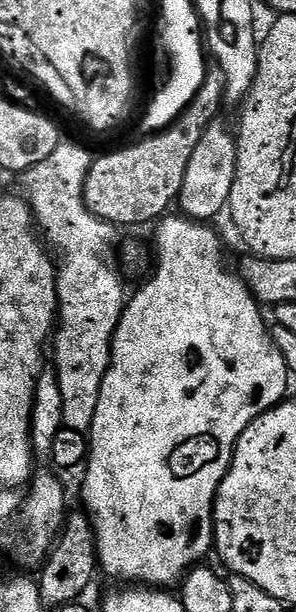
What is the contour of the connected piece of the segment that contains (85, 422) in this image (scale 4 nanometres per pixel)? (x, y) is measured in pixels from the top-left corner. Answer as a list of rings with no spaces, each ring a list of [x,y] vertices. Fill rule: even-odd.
[[[63,140],[57,147],[56,151],[52,151],[52,155],[48,155],[48,159],[44,159],[40,163],[36,163],[36,167],[27,169],[24,176],[21,178],[22,185],[26,190],[24,190],[24,196],[30,203],[30,208],[34,210],[34,218],[39,226],[42,225],[46,228],[45,236],[48,238],[50,236],[49,244],[55,245],[58,249],[63,249],[66,252],[66,266],[61,266],[60,272],[58,273],[58,312],[57,316],[60,318],[60,324],[56,329],[56,336],[52,341],[52,349],[54,345],[54,369],[58,372],[58,397],[62,400],[62,422],[61,424],[67,429],[75,429],[84,434],[89,434],[90,428],[92,427],[92,419],[96,419],[96,403],[100,399],[100,383],[104,383],[104,375],[108,371],[110,366],[110,348],[114,342],[114,332],[118,326],[118,321],[122,317],[122,312],[126,310],[126,303],[128,300],[128,292],[122,286],[123,274],[120,272],[119,266],[110,258],[110,252],[115,249],[119,244],[118,233],[119,230],[110,221],[105,221],[100,219],[89,207],[86,205],[86,200],[84,199],[84,187],[86,186],[86,180],[88,179],[88,171],[90,170],[92,164],[92,156],[82,145],[77,145],[74,141]]]

